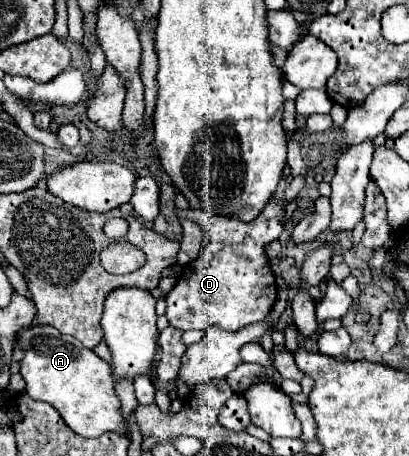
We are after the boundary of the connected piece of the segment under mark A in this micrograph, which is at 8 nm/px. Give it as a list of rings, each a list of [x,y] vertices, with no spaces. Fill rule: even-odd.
[[[31,326],[19,334],[17,344],[25,350],[21,374],[27,382],[25,390],[33,400],[49,402],[65,420],[65,424],[83,438],[97,438],[105,432],[127,434],[121,414],[121,400],[113,388],[111,366],[93,350],[85,348],[77,338],[61,334],[53,326]]]

